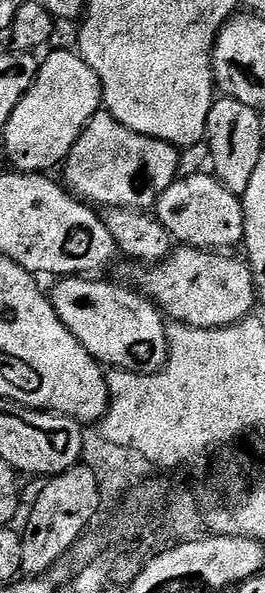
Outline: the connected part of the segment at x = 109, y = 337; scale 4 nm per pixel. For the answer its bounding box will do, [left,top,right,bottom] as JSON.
[51,278,169,376]

